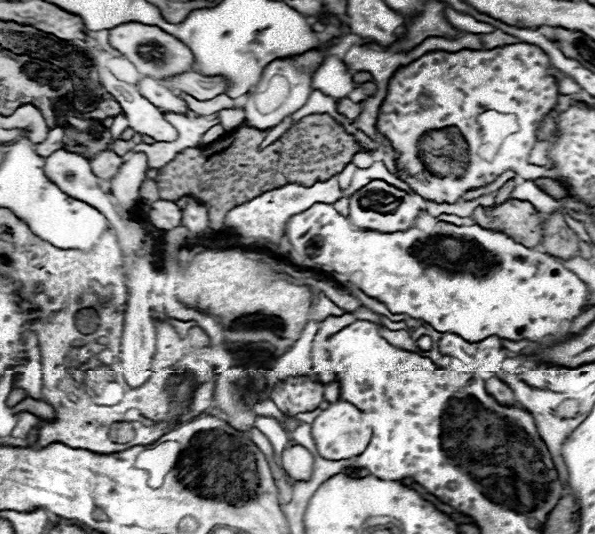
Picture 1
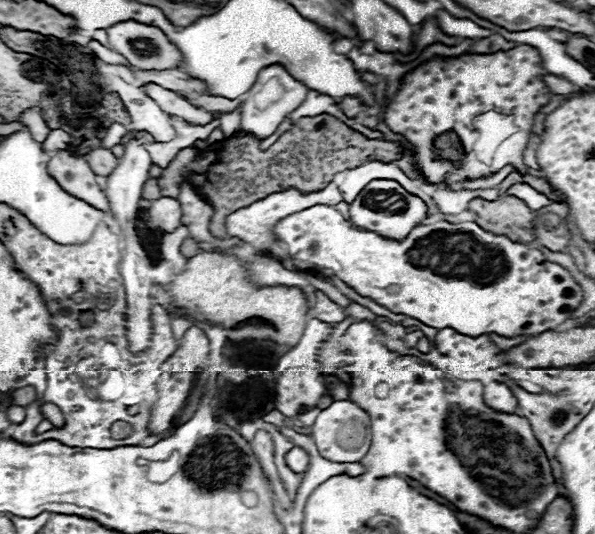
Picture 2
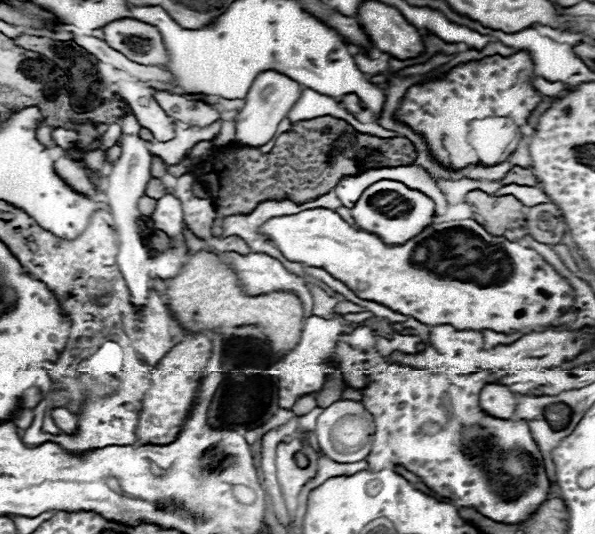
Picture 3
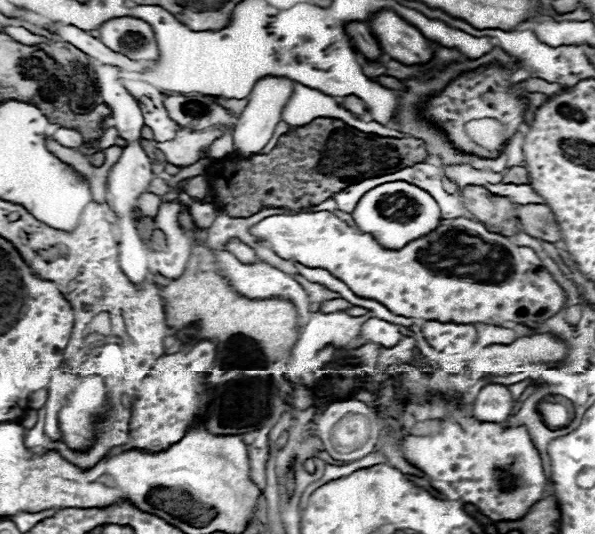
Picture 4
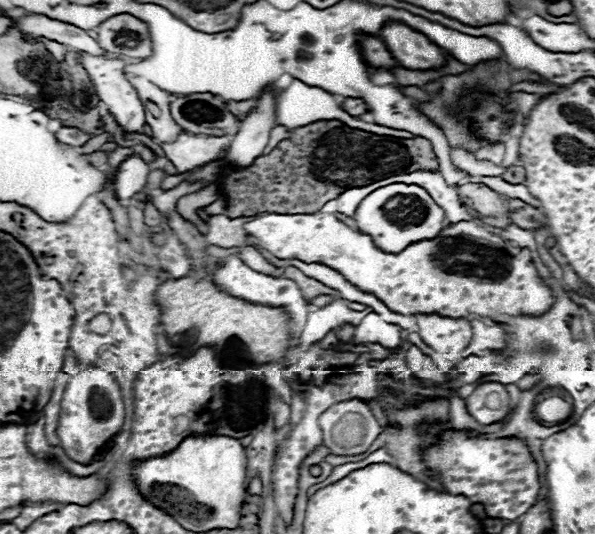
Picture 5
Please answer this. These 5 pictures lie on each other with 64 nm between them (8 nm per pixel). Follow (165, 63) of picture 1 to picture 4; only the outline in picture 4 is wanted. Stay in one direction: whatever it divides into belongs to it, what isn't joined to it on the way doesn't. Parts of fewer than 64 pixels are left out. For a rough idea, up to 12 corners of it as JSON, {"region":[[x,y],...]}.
{"region":[[122,16],[104,22],[100,40],[130,60],[160,58],[150,24]]}

